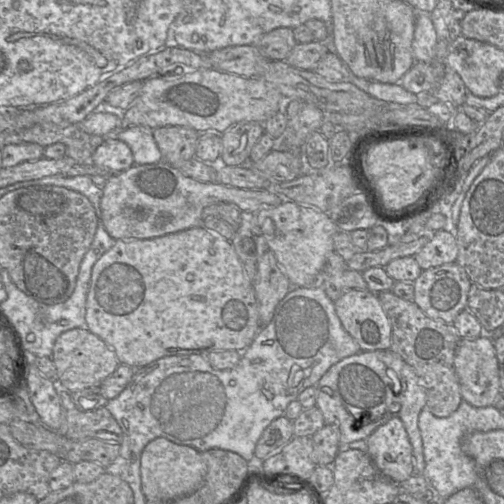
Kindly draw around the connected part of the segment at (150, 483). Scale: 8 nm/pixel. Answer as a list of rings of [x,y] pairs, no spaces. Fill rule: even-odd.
[[[159,437],[149,442],[141,453],[141,489],[147,500],[169,501],[197,491],[206,476],[206,464],[202,453],[193,447],[178,445]]]

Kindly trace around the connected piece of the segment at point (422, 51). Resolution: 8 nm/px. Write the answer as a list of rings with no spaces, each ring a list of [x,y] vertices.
[[[416,12],[412,52],[415,61],[431,63],[436,50],[437,34],[430,13]]]

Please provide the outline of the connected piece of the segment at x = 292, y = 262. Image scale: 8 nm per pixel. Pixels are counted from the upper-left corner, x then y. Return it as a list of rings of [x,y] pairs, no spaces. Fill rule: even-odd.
[[[283,201],[273,208],[263,208],[256,216],[269,249],[273,251],[293,287],[313,285],[318,280],[328,254],[334,251],[333,238],[339,228],[330,216],[316,206],[294,201]]]

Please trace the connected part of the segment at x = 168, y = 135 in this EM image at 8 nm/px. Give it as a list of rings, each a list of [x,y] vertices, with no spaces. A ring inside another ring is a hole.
[[[164,126],[153,129],[153,138],[163,160],[170,165],[180,164],[195,157],[200,133],[182,126]]]

